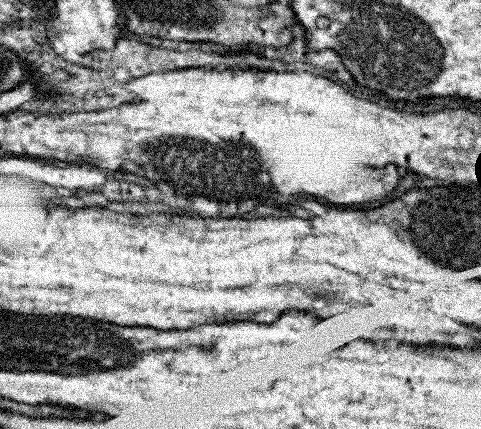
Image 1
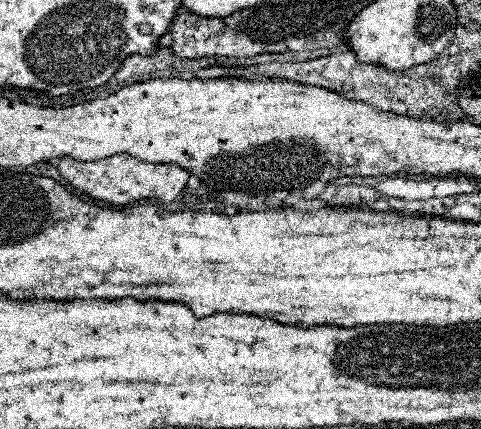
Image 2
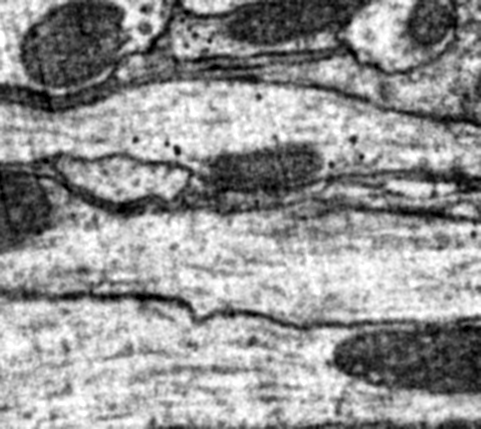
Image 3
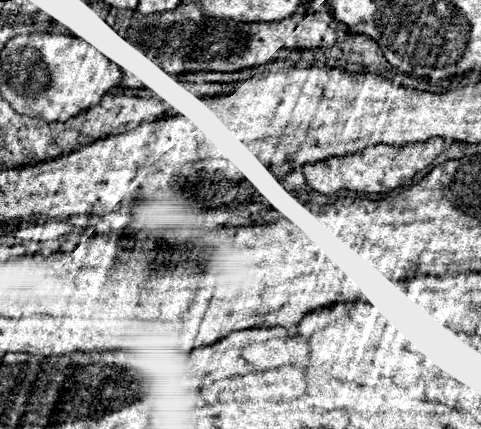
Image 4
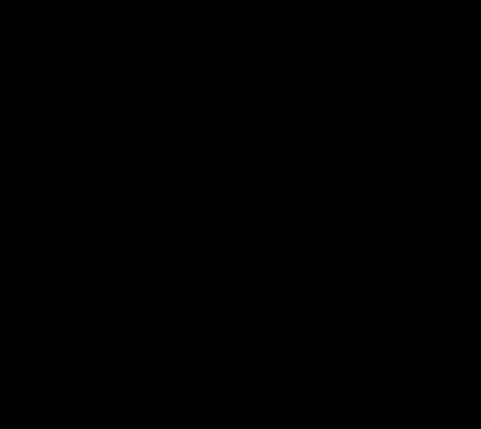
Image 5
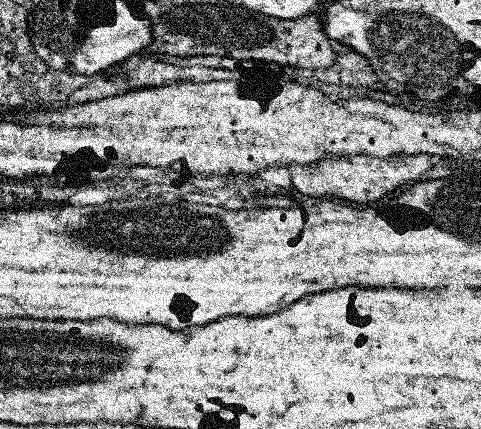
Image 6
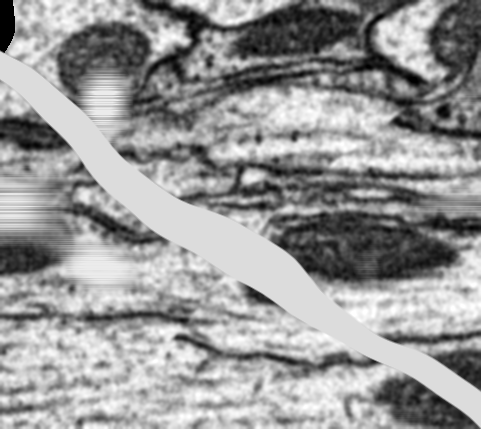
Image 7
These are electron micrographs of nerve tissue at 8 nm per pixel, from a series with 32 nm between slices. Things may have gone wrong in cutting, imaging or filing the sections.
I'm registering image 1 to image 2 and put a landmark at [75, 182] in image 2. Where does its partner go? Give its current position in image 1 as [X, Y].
[383, 189]

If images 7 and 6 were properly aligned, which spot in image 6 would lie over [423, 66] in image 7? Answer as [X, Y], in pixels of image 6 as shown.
[98, 57]

